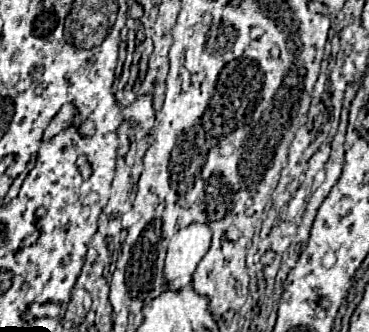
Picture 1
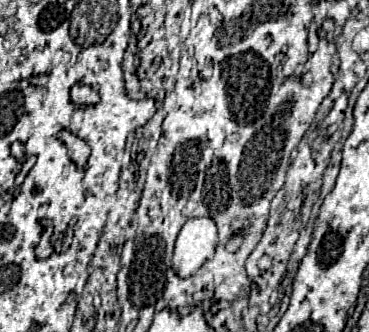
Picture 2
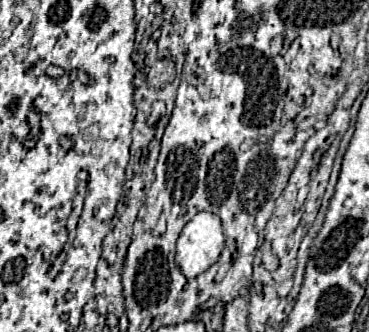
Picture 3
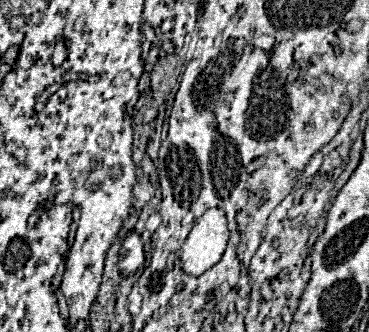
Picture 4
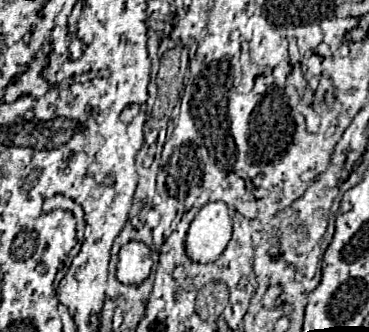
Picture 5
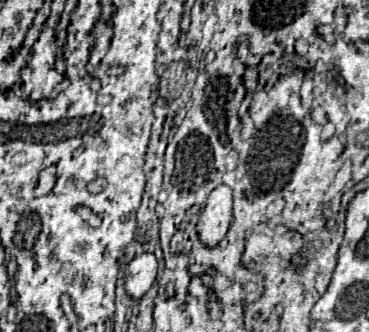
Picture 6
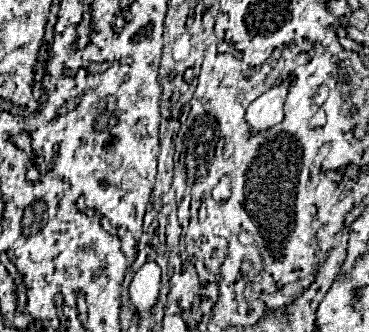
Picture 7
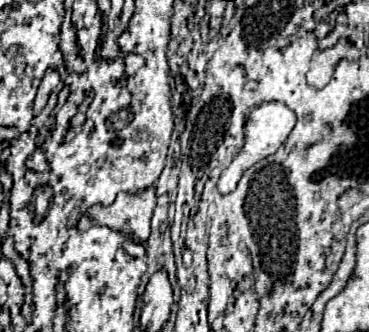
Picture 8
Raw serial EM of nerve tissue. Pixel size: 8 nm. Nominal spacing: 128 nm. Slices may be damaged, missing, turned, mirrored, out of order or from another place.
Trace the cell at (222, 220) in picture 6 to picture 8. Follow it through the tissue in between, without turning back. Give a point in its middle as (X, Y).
(269, 126)

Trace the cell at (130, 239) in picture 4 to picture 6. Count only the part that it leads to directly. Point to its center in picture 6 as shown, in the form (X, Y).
(140, 274)

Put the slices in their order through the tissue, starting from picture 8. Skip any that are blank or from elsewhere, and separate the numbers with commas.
8, 7, 6, 5, 4, 3, 2, 1

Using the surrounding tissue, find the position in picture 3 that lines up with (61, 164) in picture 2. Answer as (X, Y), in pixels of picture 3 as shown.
(61, 164)

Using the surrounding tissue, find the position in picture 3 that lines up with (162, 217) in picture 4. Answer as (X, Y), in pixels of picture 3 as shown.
(154, 216)

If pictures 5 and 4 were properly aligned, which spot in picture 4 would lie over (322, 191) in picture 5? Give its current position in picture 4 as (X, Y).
(321, 191)

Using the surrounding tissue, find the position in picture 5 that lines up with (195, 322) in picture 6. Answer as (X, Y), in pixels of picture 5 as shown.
(195, 321)

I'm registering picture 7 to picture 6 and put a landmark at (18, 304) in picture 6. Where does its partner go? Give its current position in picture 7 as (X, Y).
(14, 305)

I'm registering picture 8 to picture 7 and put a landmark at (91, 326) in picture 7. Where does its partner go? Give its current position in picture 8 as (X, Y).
(95, 327)

